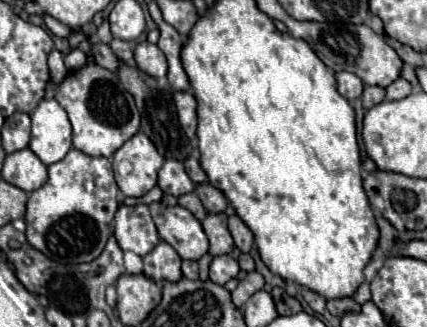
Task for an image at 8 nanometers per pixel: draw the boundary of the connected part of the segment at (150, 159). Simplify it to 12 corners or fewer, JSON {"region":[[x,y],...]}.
{"region":[[137,132],[113,156],[119,190],[141,196],[157,184],[163,156]]}

